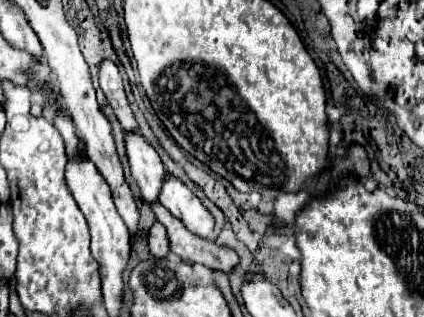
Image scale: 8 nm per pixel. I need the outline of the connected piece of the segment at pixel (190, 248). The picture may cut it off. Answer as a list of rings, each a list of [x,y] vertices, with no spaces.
[[[161,203],[151,205],[151,209],[157,221],[163,223],[167,229],[171,251],[179,255],[183,261],[201,263],[213,271],[223,271],[225,275],[229,275],[239,265],[239,257],[233,249],[221,249],[213,241],[197,239],[193,233],[185,229],[185,225],[179,219],[169,215]]]

